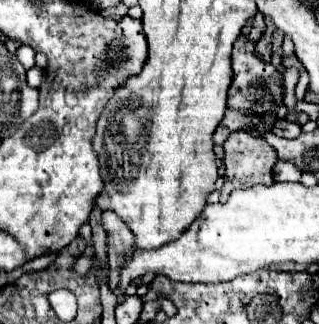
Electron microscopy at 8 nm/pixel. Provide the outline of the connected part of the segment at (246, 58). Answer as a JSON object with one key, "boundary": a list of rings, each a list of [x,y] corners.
{"boundary":[[[248,19],[242,35],[234,43],[234,51],[232,51],[234,79],[228,89],[228,107],[240,111],[242,115],[258,115],[258,117],[266,113],[276,115],[274,109],[282,105],[282,97],[284,97],[284,75],[282,75],[284,67],[274,67],[256,55],[256,43],[248,39],[252,23],[254,19]]]}

